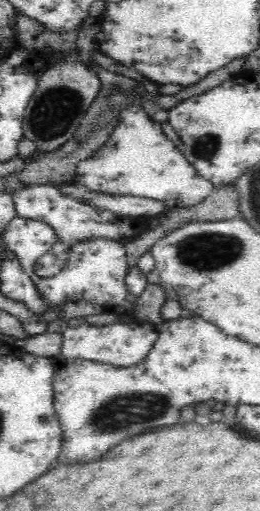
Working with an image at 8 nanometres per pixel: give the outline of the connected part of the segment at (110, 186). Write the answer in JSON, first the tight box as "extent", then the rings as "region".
{"extent":[73,106,214,217],"region":[[[133,106],[120,114],[120,123],[114,128],[111,140],[108,140],[91,158],[77,164],[73,182],[85,185],[89,190],[110,195],[136,196],[163,202],[165,208],[160,217],[181,209],[196,207],[203,202],[214,188],[214,184],[202,178],[183,151],[177,149],[173,141],[161,130],[159,121],[154,121],[142,106]]]}

